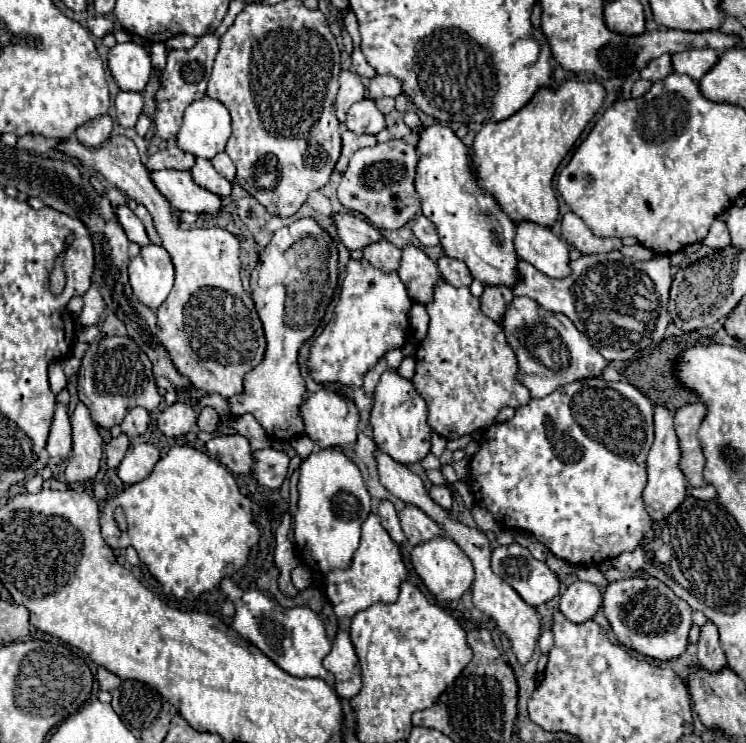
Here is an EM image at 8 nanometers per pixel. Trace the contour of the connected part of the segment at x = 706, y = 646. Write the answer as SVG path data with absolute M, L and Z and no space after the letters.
M706 623L700 631L700 643L698 643L698 663L702 669L708 669L708 671L720 671L720 669L726 669L728 663L726 663L726 655L724 655L724 649L720 645L720 639L718 639L718 631L714 627L714 623Z

